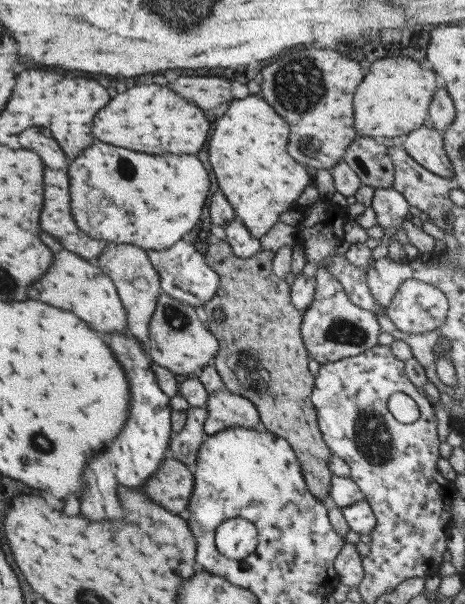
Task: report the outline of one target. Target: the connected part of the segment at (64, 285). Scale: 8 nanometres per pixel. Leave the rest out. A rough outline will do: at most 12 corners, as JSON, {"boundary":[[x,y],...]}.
{"boundary":[[53,252],[29,298],[77,314],[95,330],[127,333],[128,314],[94,261]]}

